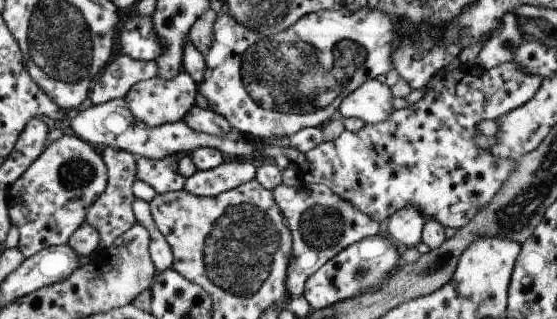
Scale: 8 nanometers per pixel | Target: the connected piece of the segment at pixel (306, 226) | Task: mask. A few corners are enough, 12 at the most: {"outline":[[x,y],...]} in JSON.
{"outline":[[322,184],[271,194],[292,238],[290,299],[381,224]]}

